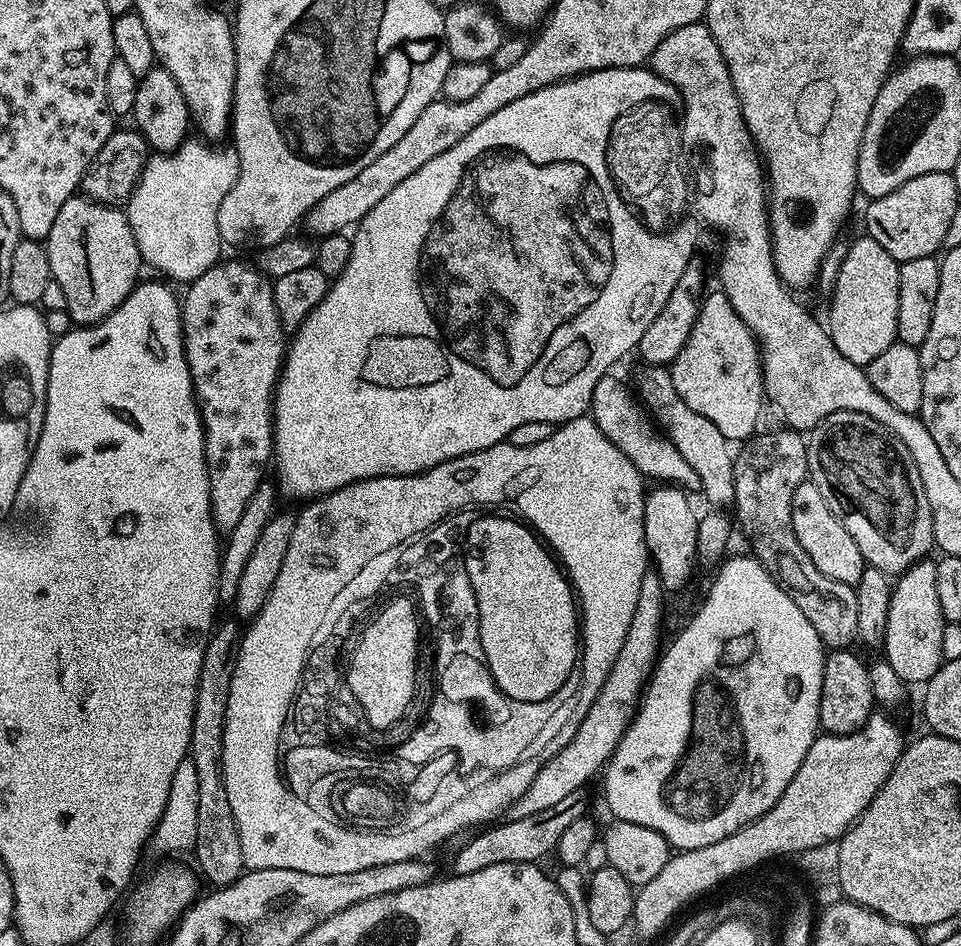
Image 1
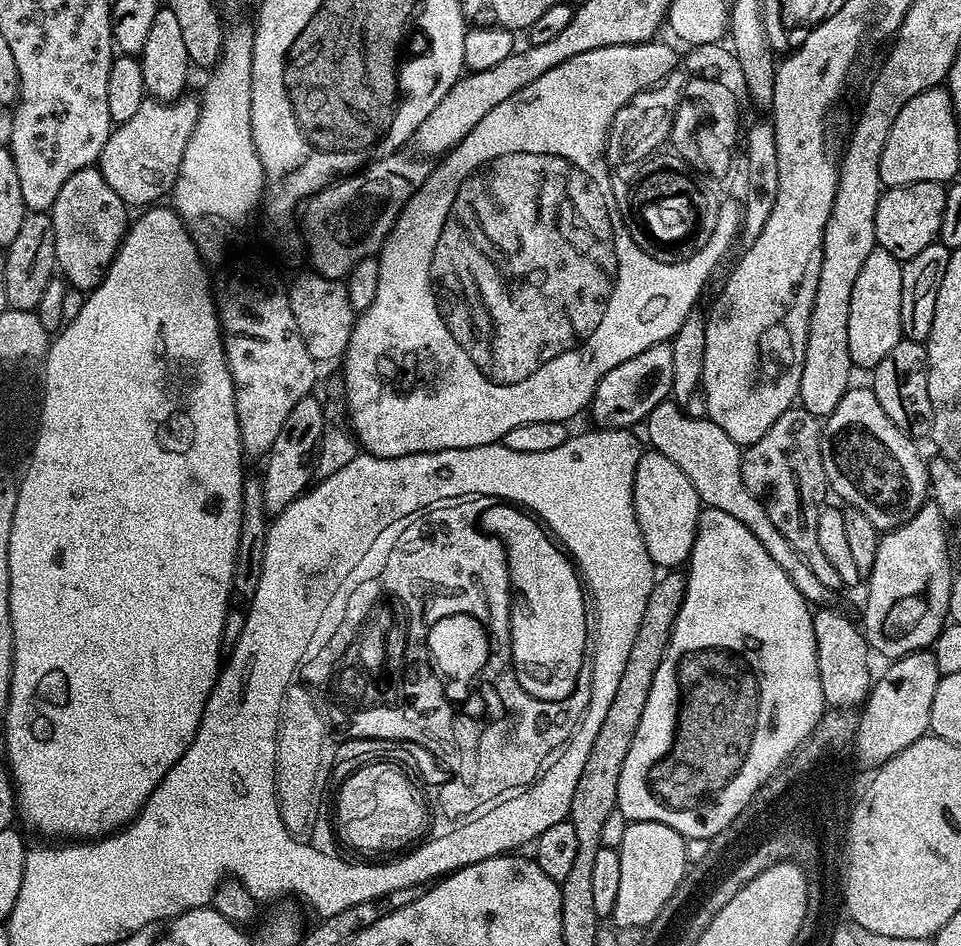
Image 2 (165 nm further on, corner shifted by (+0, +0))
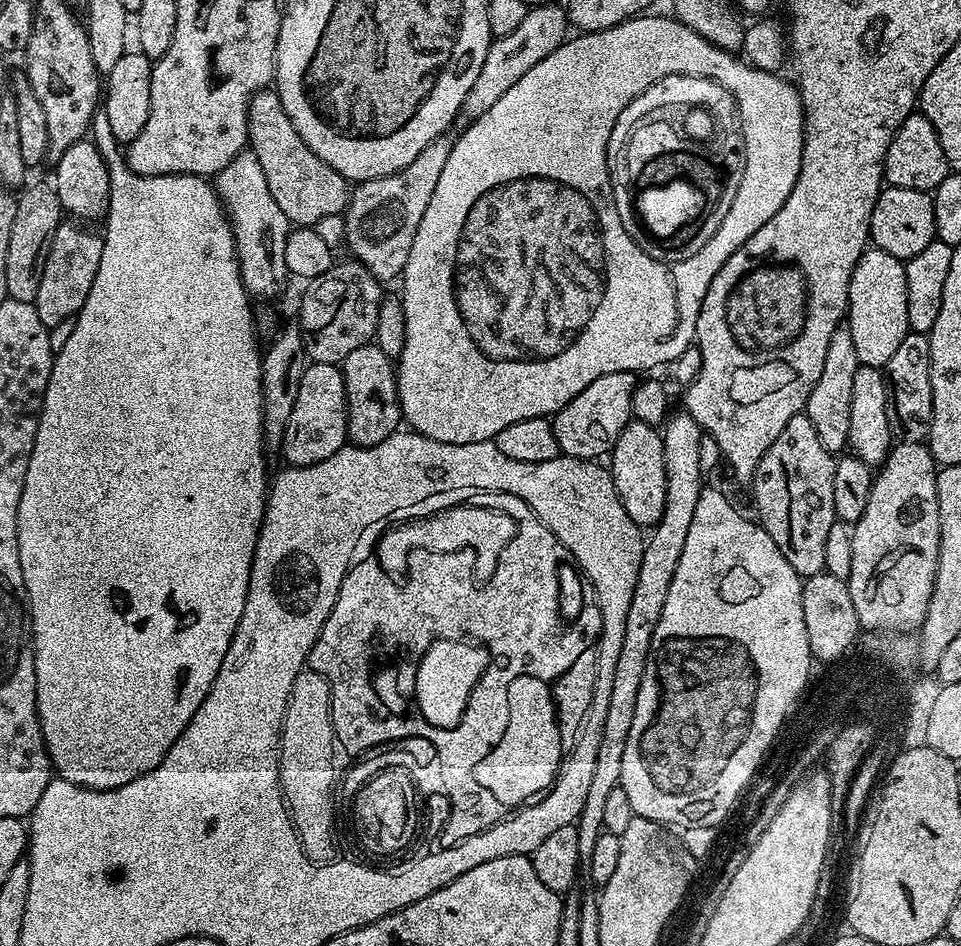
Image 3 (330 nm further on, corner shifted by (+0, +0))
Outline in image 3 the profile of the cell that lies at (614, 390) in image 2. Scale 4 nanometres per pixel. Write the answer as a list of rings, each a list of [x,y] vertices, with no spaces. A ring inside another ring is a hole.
[[[634,372],[602,374],[602,378],[594,378],[594,382],[590,382],[590,386],[586,386],[586,390],[582,390],[582,394],[570,398],[570,402],[566,402],[566,406],[562,406],[562,410],[558,410],[551,417],[554,438],[558,438],[561,453],[579,460],[596,460],[607,457],[616,444],[618,434],[622,434],[622,430],[633,419],[632,395],[637,383],[638,376]]]

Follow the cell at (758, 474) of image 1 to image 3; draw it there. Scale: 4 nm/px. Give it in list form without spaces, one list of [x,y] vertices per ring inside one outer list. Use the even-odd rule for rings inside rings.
[[[801,414],[786,422],[786,430],[774,438],[756,467],[754,485],[759,523],[764,525],[770,538],[774,538],[774,546],[782,550],[786,562],[790,562],[801,578],[824,571],[826,538],[830,526],[837,520],[834,510],[835,465],[833,453],[818,442],[814,422],[810,422],[807,414]]]

